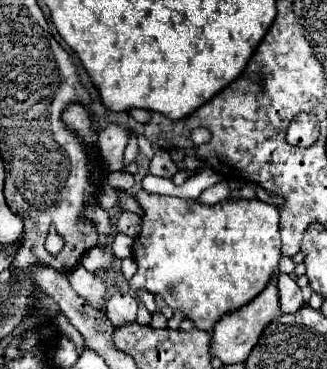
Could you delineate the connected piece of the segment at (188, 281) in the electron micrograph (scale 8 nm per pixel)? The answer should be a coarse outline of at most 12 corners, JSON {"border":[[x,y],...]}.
{"border":[[148,192],[130,290],[198,330],[282,258],[280,214]]}

